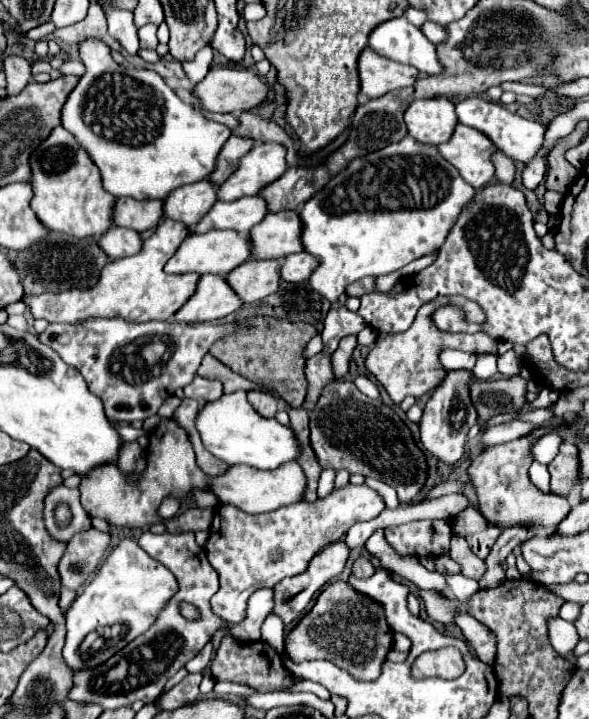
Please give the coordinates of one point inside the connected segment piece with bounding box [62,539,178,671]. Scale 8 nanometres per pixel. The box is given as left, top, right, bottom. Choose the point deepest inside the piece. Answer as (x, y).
(130, 588)

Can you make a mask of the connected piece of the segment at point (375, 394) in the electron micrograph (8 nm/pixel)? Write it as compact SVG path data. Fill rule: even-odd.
M356 377L354 379L354 383L356 383L356 387L366 395L366 397L372 397L372 399L378 399L380 397L380 391L378 391L378 387L368 379L368 377Z

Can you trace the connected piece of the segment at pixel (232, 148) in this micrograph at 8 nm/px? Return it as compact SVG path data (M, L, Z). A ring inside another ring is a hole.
M230 137L228 143L222 147L222 151L218 153L218 159L216 159L216 167L214 171L210 173L210 183L224 183L226 177L238 167L238 161L242 155L246 155L250 149L252 149L254 141L252 139L244 139L244 137Z

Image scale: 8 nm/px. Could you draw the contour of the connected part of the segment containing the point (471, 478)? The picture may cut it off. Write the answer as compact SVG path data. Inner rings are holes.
M520 437L516 441L488 447L484 449L466 469L468 483L476 491L478 505L476 509L484 515L484 519L504 531L506 527L556 527L570 511L570 503L564 497L558 497L554 493L542 493L528 475L528 469L532 465L530 457L530 445L532 437Z

